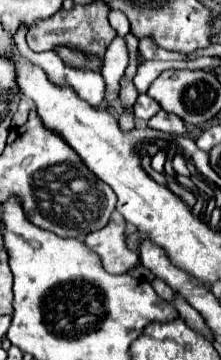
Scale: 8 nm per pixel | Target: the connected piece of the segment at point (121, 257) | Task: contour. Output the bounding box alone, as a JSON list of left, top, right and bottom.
[84,221,140,275]

